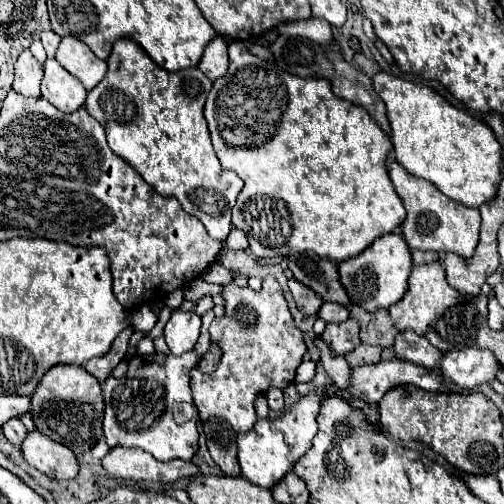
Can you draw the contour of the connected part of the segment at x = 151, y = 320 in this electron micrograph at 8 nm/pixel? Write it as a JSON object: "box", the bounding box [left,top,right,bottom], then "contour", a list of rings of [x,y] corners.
{"box":[131,305,158,332],"contour":[[[143,305],[131,315],[131,324],[135,330],[148,332],[158,320],[157,315],[147,306]]]}

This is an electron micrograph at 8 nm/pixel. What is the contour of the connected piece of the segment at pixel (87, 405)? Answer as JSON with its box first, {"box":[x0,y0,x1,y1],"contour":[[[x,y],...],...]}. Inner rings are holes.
{"box":[31,365,105,455],"contour":[[[79,365],[51,367],[41,379],[37,391],[33,393],[31,407],[37,431],[69,447],[75,455],[91,451],[97,441],[103,439],[105,401],[101,393],[101,383],[97,383],[97,379],[93,379],[93,375],[89,375]]]}

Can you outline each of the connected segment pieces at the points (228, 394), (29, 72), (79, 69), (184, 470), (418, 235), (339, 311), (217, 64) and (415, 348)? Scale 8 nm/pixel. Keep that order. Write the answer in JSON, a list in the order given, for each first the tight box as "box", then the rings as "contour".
[{"box":[191,275,307,433],"contour":[[[273,275],[263,279],[261,291],[235,283],[223,285],[221,297],[225,299],[225,315],[213,319],[209,333],[211,341],[221,345],[223,359],[209,375],[201,373],[199,367],[191,369],[191,391],[201,421],[221,417],[229,421],[237,433],[243,433],[252,429],[257,421],[255,401],[267,395],[271,387],[283,391],[293,383],[287,371],[295,371],[301,364],[307,345],[305,333],[295,325],[281,285]]]},{"box":[13,49,43,97],"contour":[[[25,49],[15,63],[15,81],[13,89],[25,97],[39,97],[39,83],[43,79],[43,65]]]},{"box":[55,37,107,91],"contour":[[[73,37],[61,39],[55,59],[73,77],[81,79],[81,83],[87,87],[87,91],[93,91],[107,73],[107,63],[97,59],[93,55],[93,51],[89,51],[89,47],[85,47],[85,43],[81,43],[79,39],[73,39]]]},{"box":[103,447,199,485],"contour":[[[115,447],[103,457],[105,471],[115,479],[131,479],[131,481],[157,481],[171,485],[181,477],[193,477],[199,473],[195,463],[181,463],[175,459],[173,463],[159,463],[151,453],[133,447]]]},{"box":[389,161,481,259],"contour":[[[397,161],[389,165],[389,177],[397,195],[403,199],[405,209],[407,209],[407,219],[401,231],[403,231],[403,239],[407,241],[411,249],[457,253],[463,259],[469,259],[475,253],[477,243],[479,243],[479,225],[481,225],[479,209],[471,209],[449,199],[433,183],[417,179],[415,175],[407,173]]]},{"box":[317,303,349,323],"contour":[[[323,303],[319,313],[317,313],[325,323],[343,323],[349,319],[349,309],[337,303]]]},{"box":[199,37,227,79],"contour":[[[217,37],[217,39],[211,39],[205,47],[205,53],[199,61],[199,69],[211,79],[219,79],[225,75],[227,71],[227,41],[223,37]]]},{"box":[393,331,443,367],"contour":[[[413,331],[399,333],[393,349],[397,353],[397,359],[405,359],[423,367],[437,367],[443,357],[443,353],[437,347],[433,347],[425,337]]]}]

